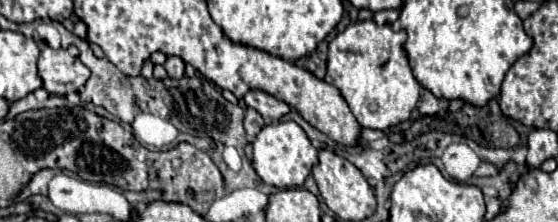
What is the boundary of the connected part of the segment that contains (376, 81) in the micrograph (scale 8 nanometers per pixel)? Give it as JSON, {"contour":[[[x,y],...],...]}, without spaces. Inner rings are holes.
{"contour":[[[372,19],[348,25],[336,35],[336,39],[330,41],[328,73],[324,81],[342,93],[360,127],[384,131],[410,119],[410,113],[418,105],[422,87],[408,65],[406,53],[402,49],[404,41],[404,31],[394,31],[390,25],[378,25]],[[374,101],[378,103],[376,109],[372,109]]]}

